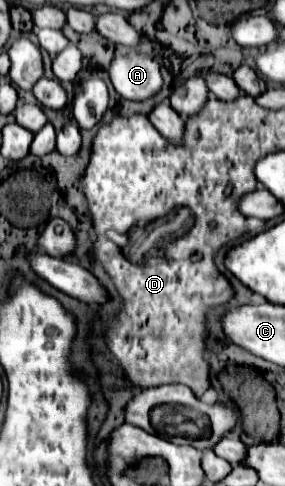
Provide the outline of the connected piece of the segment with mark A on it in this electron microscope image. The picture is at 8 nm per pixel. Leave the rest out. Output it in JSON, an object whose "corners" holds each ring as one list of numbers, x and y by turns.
{"corners":[[122,53,108,67,114,89,132,101,144,101,162,87,160,65,146,53]]}

